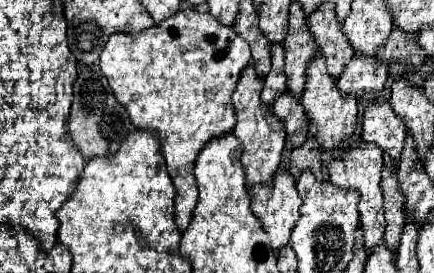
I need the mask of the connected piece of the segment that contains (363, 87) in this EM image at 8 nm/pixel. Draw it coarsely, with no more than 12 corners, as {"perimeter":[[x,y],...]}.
{"perimeter":[[353,54],[337,86],[361,98],[381,92],[385,62]]}

